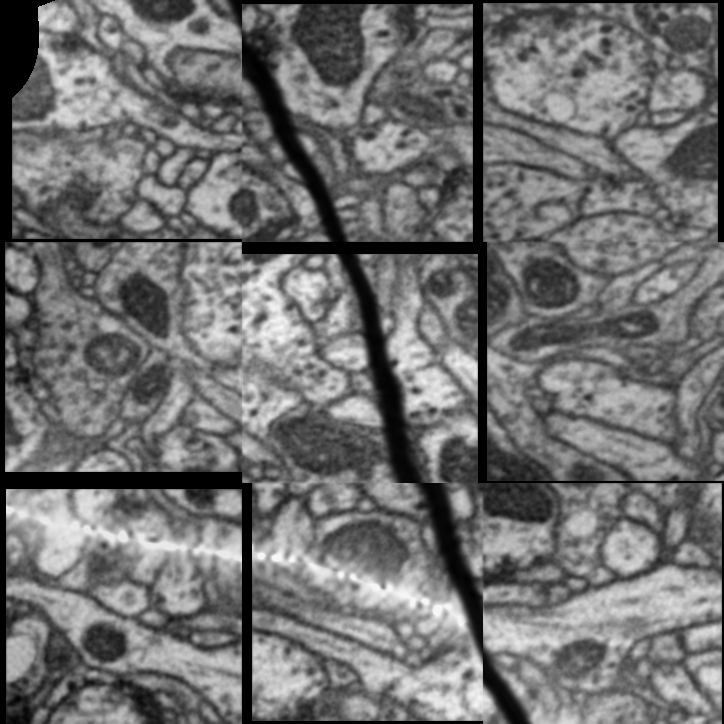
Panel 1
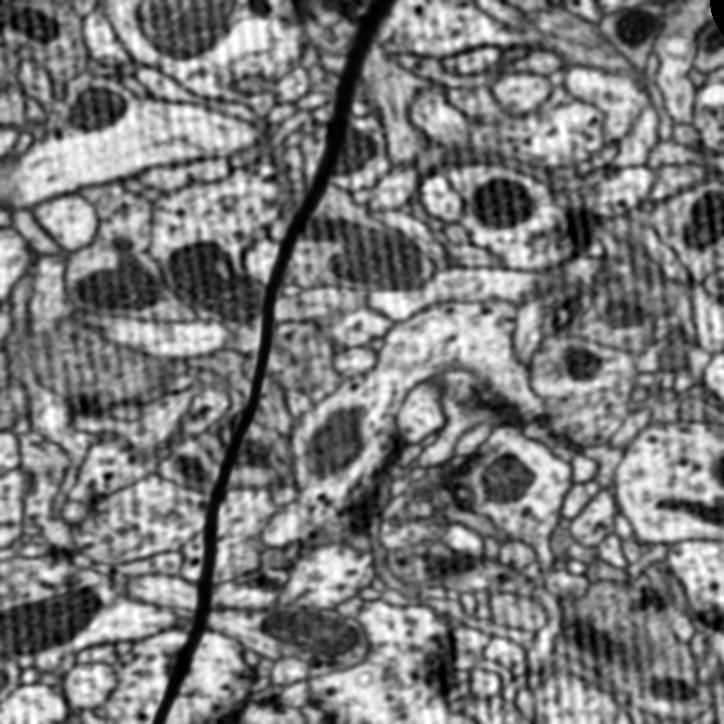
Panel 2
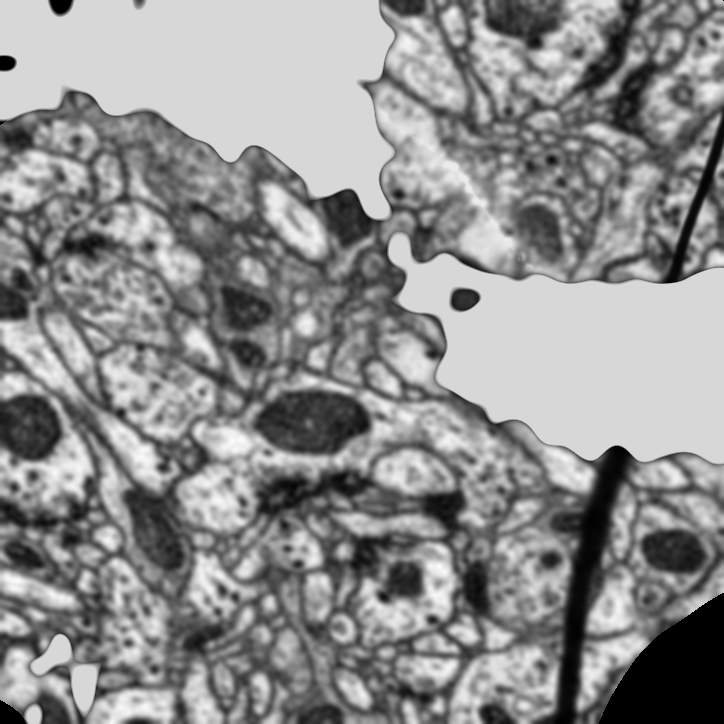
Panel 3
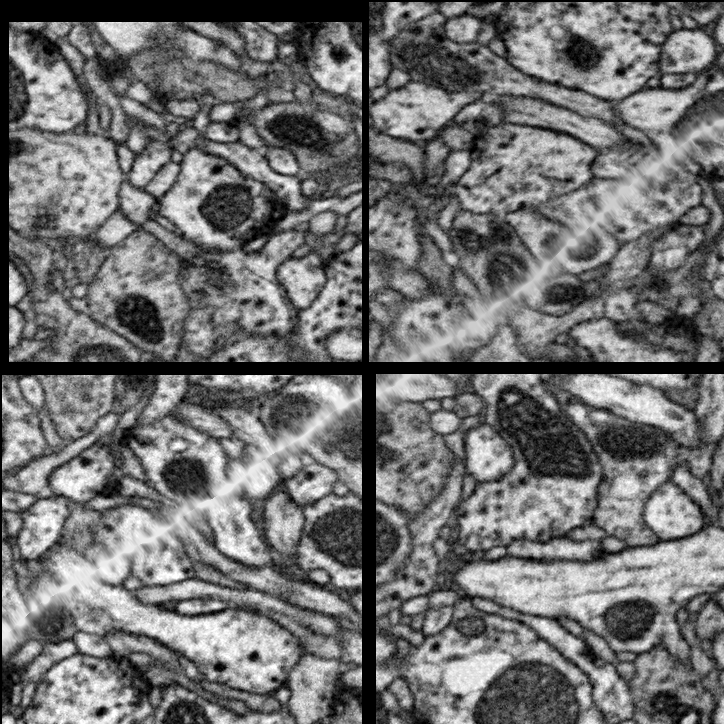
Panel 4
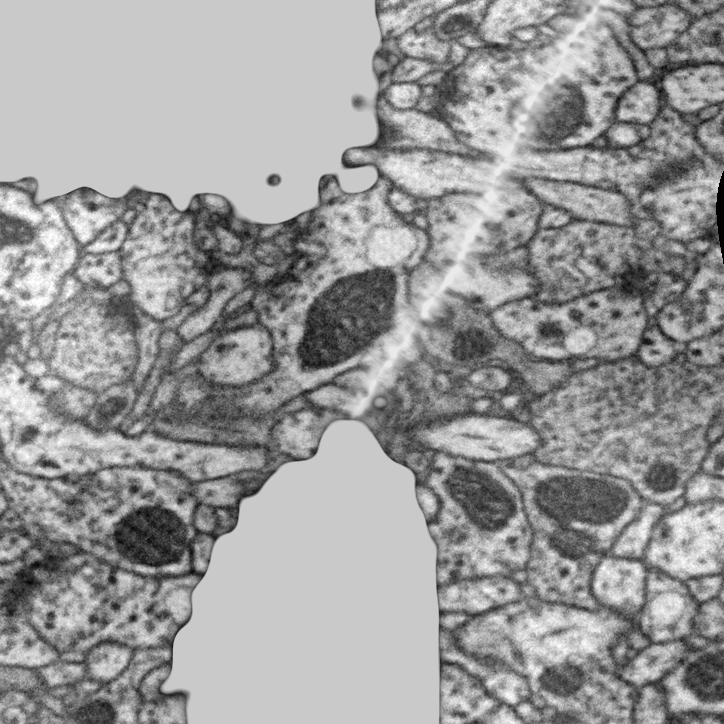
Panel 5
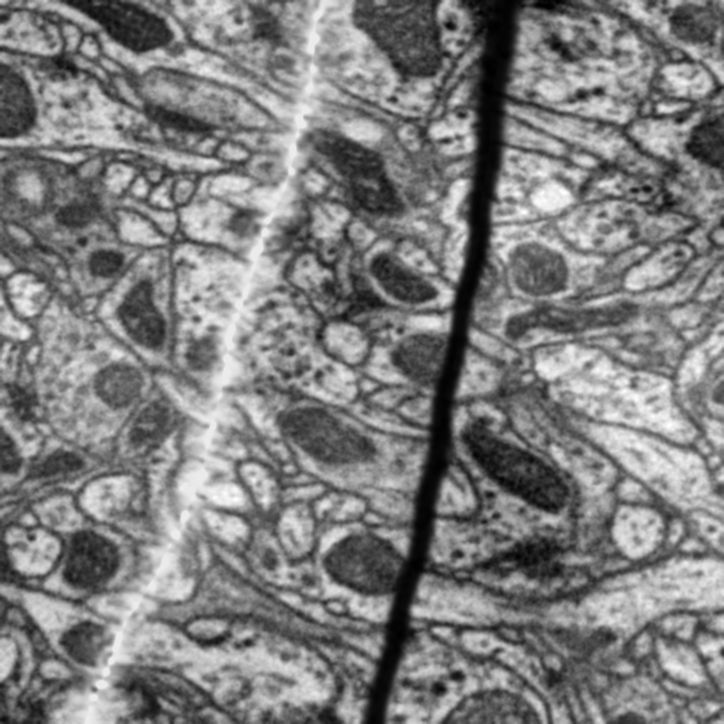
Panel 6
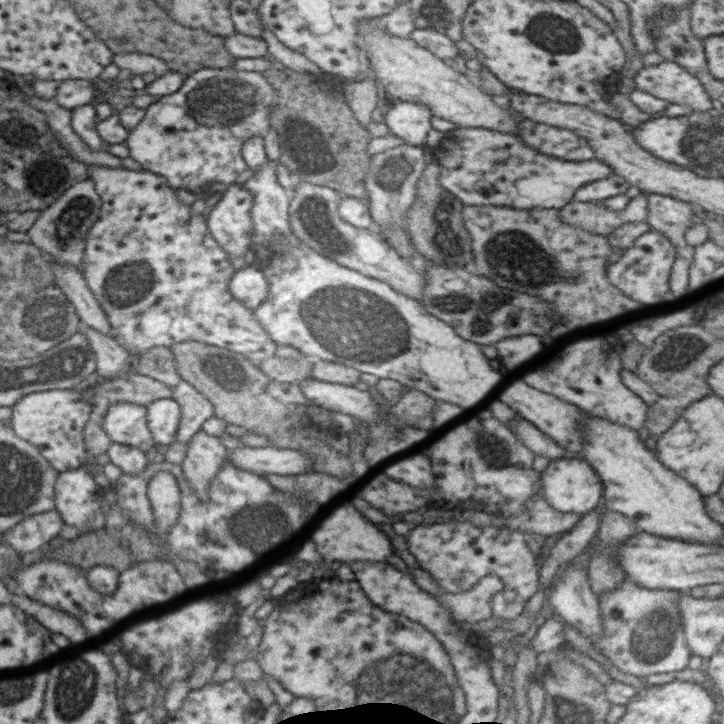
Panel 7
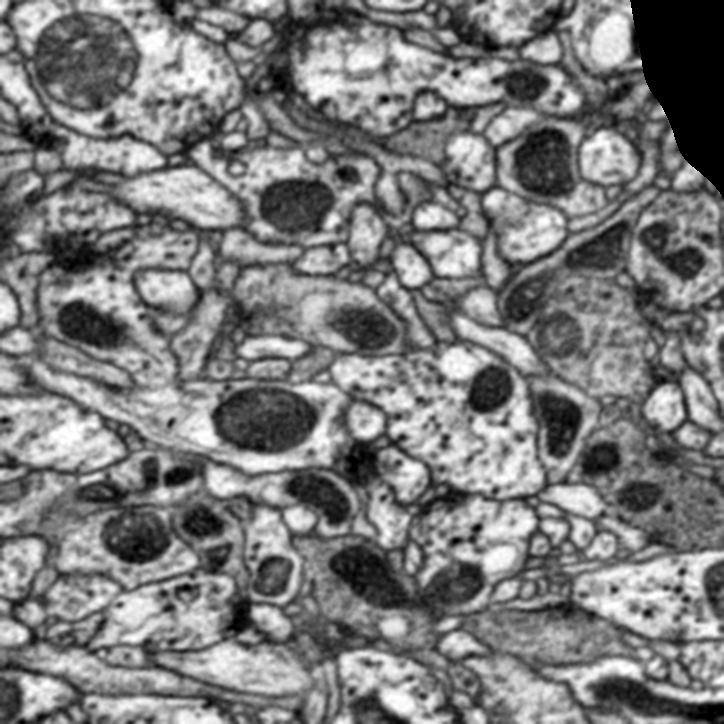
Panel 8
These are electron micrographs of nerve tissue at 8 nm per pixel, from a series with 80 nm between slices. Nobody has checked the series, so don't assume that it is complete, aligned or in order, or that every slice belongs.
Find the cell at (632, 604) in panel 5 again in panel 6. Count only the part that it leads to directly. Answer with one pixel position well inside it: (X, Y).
(638, 531)

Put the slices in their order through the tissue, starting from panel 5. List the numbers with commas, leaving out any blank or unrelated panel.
5, 3, 2, 4, 1, 6, 8, 7

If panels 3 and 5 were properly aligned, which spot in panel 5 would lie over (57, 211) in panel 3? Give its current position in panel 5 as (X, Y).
(673, 284)

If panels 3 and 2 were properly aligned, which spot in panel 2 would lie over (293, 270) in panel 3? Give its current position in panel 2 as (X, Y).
(234, 369)

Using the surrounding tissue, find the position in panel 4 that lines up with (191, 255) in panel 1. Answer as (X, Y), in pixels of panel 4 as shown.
(176, 265)

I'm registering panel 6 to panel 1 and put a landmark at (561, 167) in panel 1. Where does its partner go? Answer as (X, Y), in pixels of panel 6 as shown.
(558, 151)

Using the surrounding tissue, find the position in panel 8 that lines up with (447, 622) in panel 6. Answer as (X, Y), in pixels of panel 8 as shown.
(152, 171)

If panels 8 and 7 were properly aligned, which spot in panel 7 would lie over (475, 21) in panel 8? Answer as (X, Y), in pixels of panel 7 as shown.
(40, 650)

